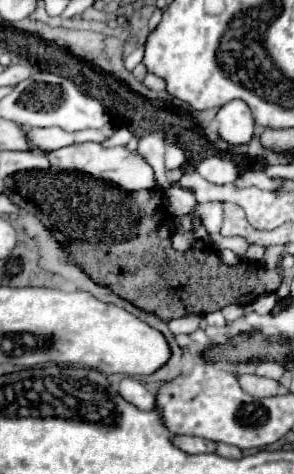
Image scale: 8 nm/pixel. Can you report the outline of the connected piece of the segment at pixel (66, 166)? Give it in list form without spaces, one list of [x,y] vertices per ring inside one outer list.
[[[83,142],[83,144],[73,144],[59,148],[55,152],[49,152],[47,158],[51,160],[51,166],[57,170],[75,170],[75,172],[85,172],[91,174],[93,178],[101,178],[107,182],[113,182],[127,192],[137,192],[145,188],[153,188],[153,170],[141,160],[137,152],[129,152],[123,146],[117,148],[101,148],[97,142]]]

